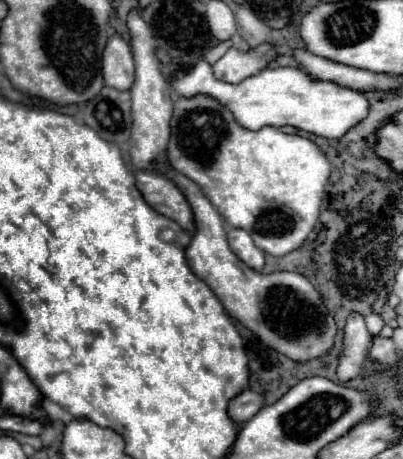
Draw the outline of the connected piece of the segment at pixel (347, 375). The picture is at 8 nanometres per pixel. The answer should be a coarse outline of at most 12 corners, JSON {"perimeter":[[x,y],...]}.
{"perimeter":[[350,316],[338,356],[338,380],[350,382],[364,364],[372,334],[364,316]]}

